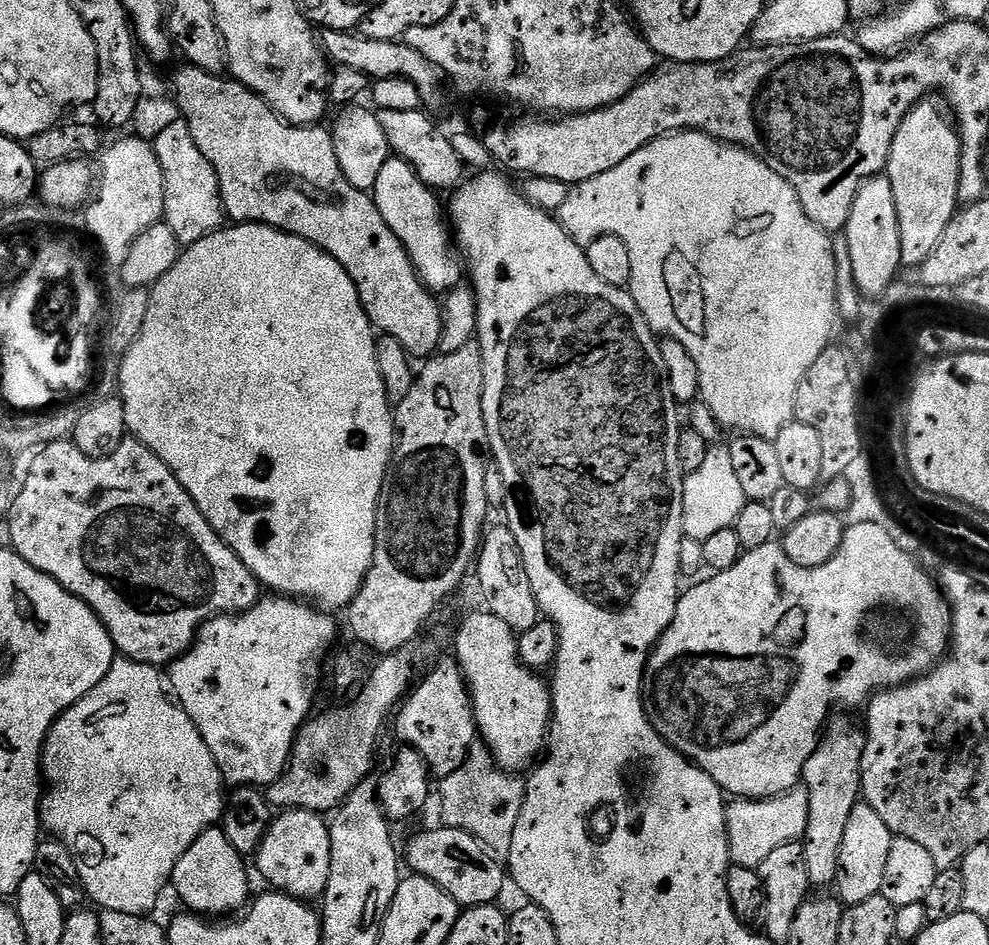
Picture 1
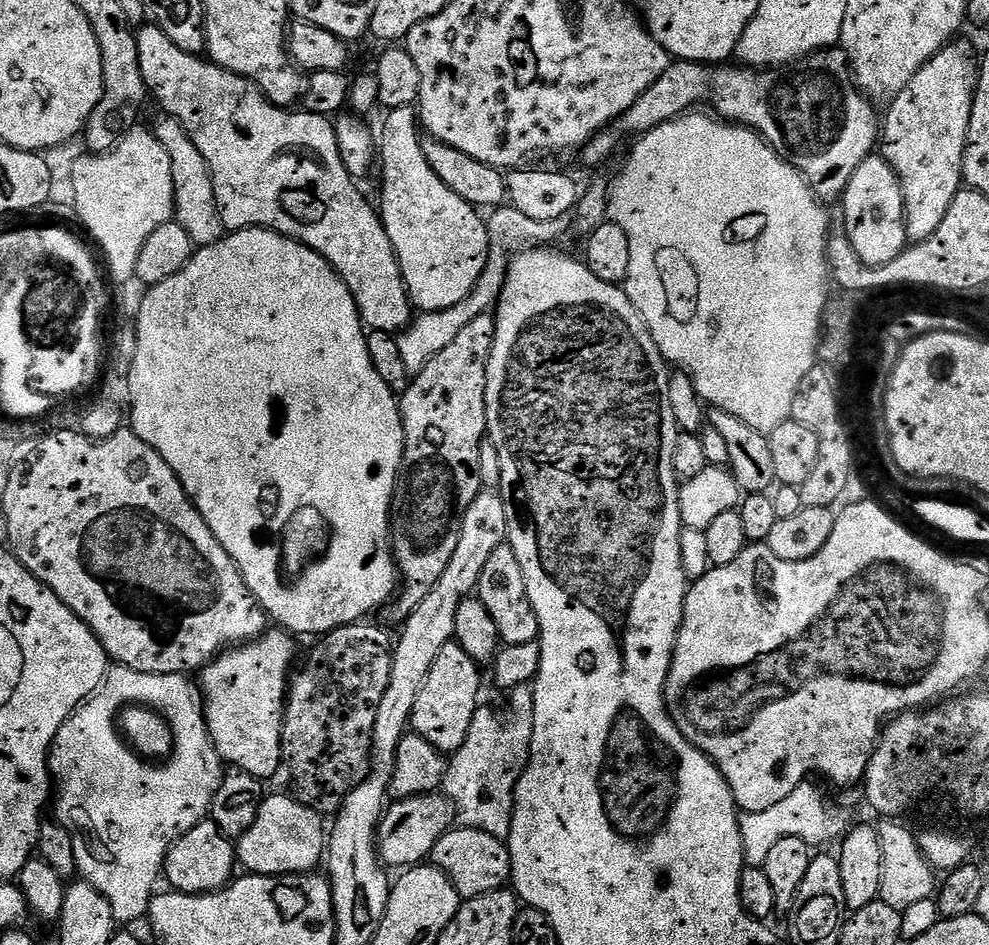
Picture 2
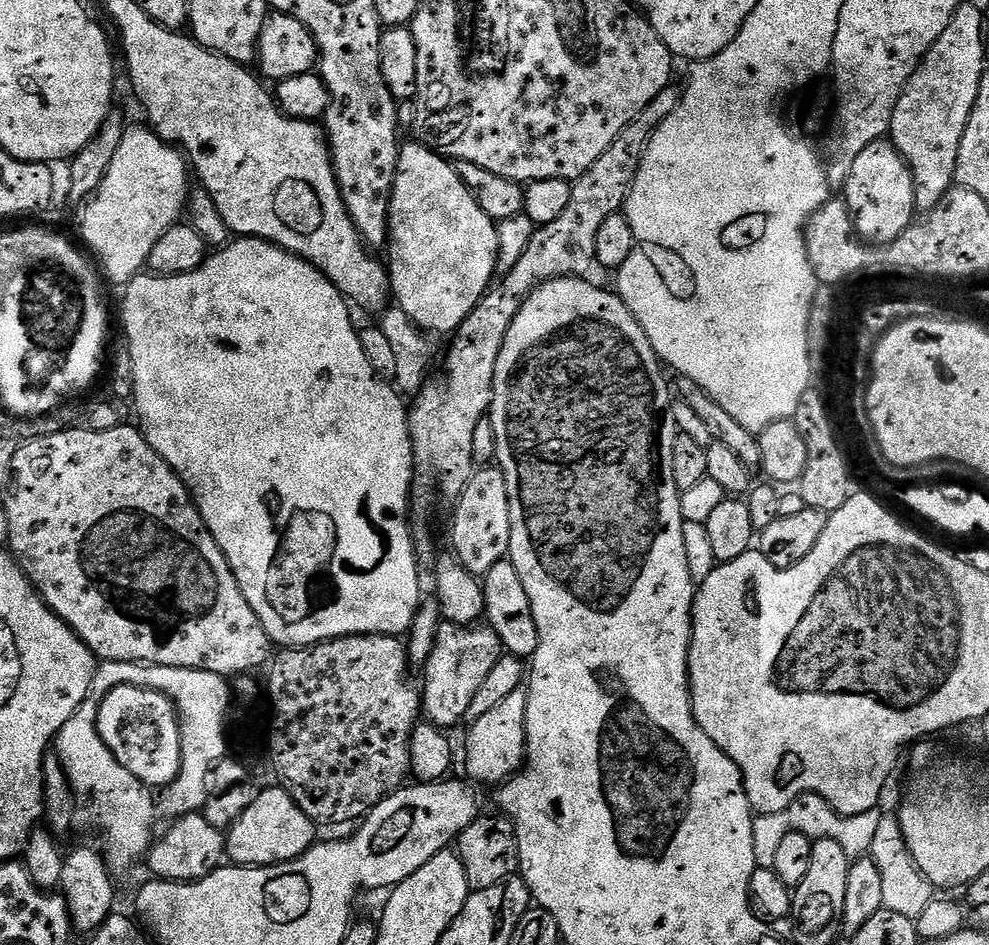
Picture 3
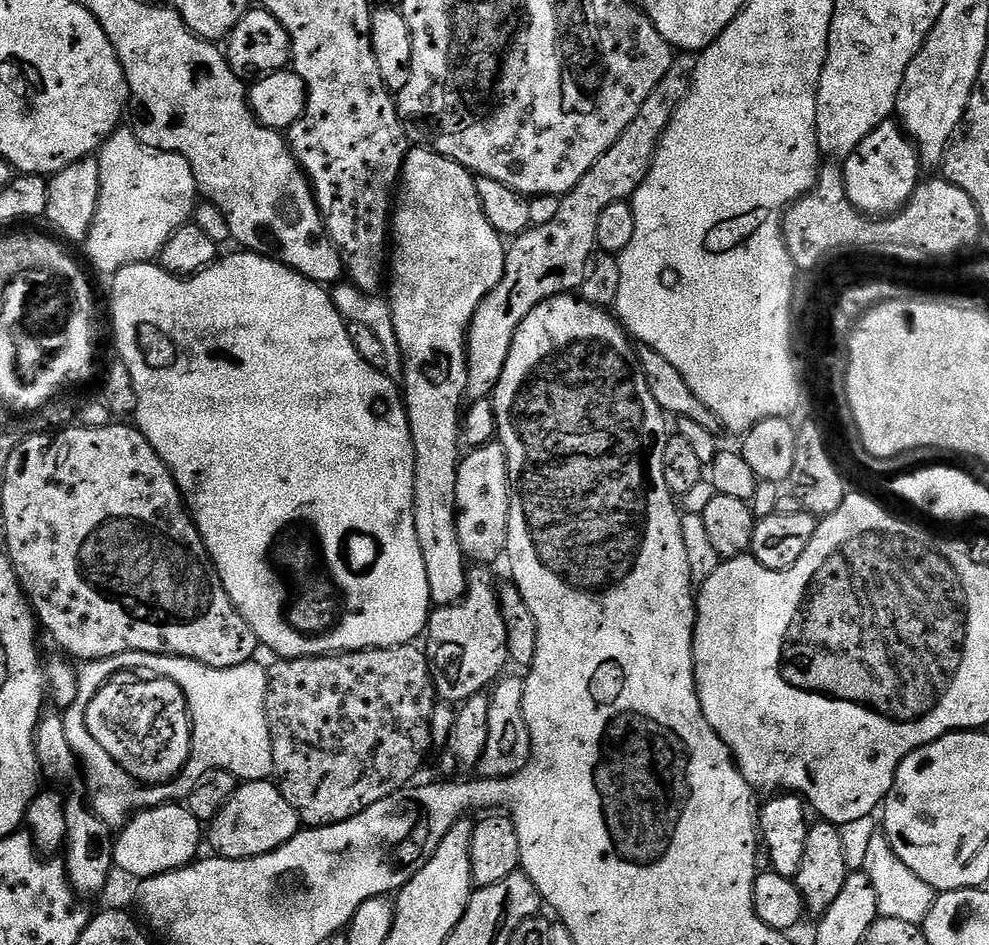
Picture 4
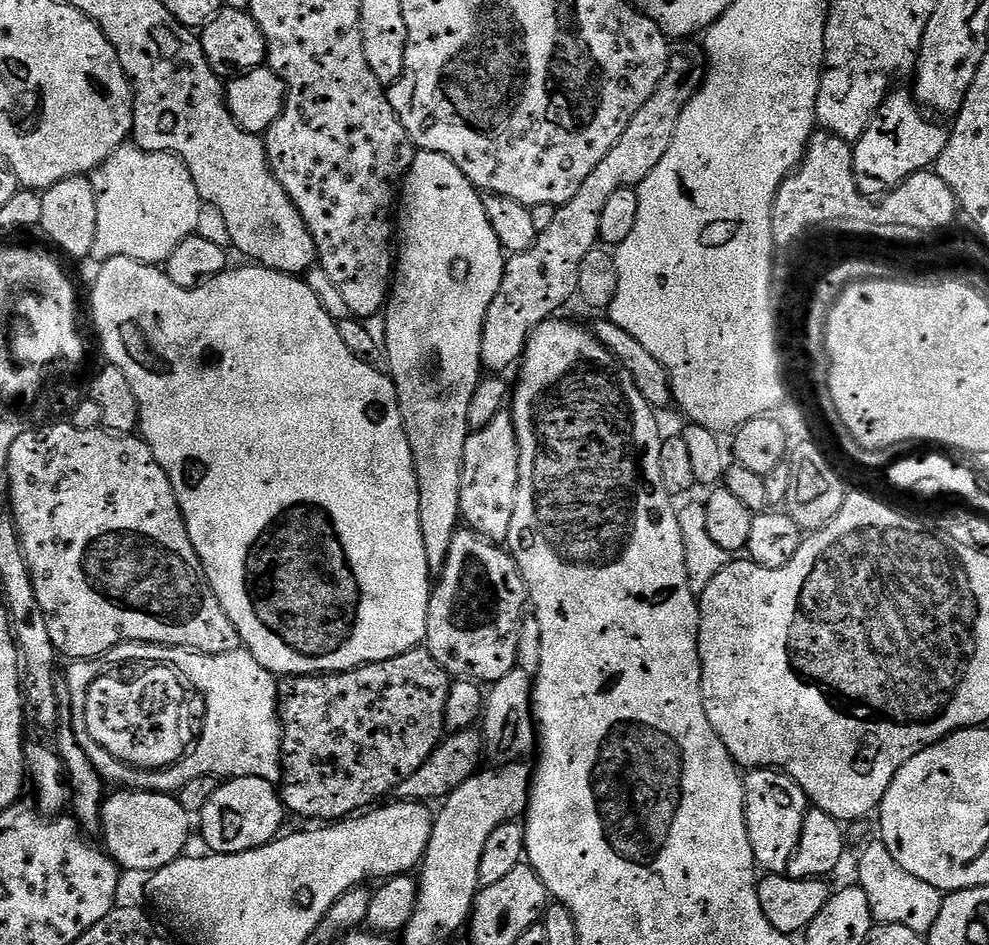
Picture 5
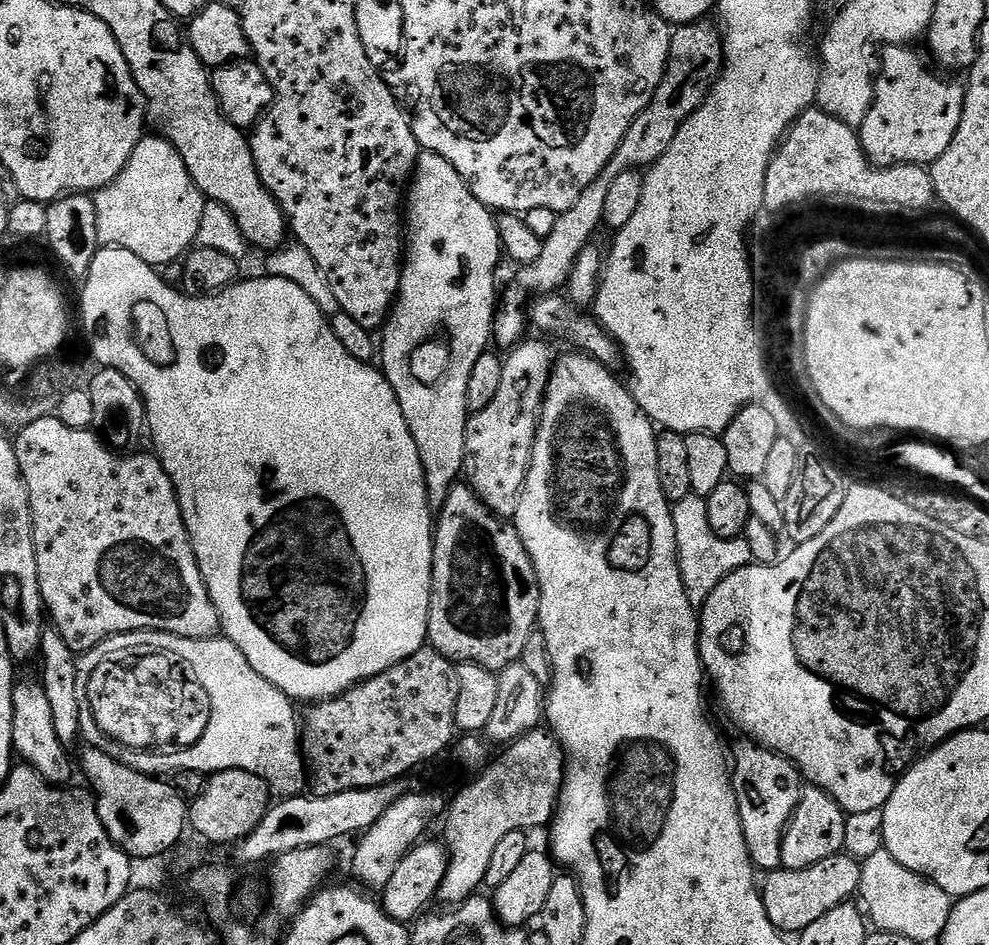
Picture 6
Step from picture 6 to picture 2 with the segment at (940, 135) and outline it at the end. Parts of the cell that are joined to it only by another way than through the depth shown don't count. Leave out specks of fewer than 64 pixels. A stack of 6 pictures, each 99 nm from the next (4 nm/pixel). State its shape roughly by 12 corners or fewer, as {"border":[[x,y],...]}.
{"border":[[865,158],[842,197],[843,235],[875,268],[909,247],[902,186]]}

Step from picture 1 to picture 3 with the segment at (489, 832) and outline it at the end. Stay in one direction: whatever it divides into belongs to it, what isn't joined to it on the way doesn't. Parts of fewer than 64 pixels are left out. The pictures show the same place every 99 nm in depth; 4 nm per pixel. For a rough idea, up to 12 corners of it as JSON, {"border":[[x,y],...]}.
{"border":[[523,687],[471,721],[464,768],[477,785],[526,759]]}

